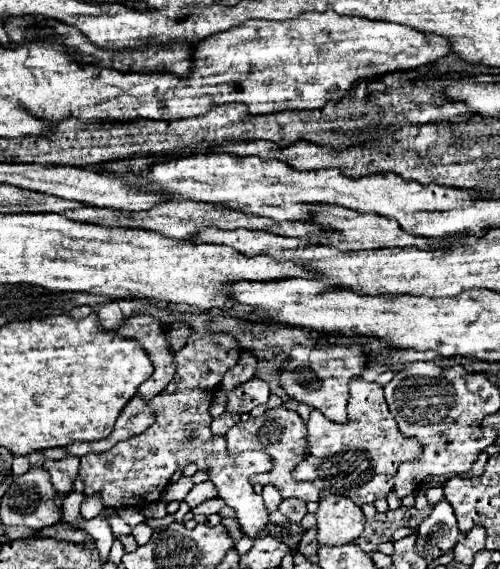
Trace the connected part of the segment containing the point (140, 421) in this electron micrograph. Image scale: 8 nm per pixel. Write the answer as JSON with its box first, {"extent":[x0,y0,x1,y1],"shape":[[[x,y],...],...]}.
{"extent":[65,394,153,456],"shape":[[[135,394],[127,406],[123,408],[123,412],[119,414],[119,420],[115,422],[113,432],[107,438],[95,440],[95,442],[79,442],[79,444],[69,444],[65,448],[67,454],[71,456],[85,456],[89,452],[105,452],[109,448],[113,448],[117,442],[121,440],[129,440],[131,436],[143,432],[145,428],[149,428],[153,424],[153,410],[141,400],[139,394]]]}

